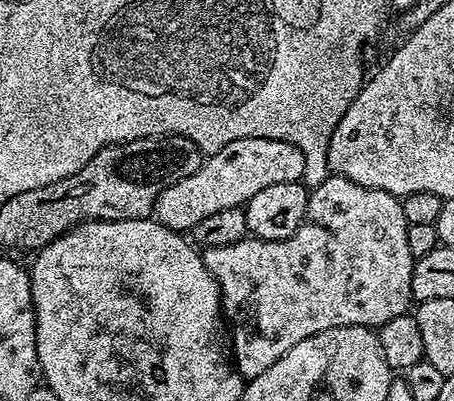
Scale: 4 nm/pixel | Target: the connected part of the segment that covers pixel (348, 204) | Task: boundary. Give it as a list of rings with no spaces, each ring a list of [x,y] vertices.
[[[327,176],[319,186],[313,187],[309,191],[309,196],[304,220],[300,224],[300,228],[296,228],[296,232],[292,232],[292,236],[288,236],[284,240],[260,240],[253,236],[247,236],[236,244],[224,244],[220,248],[208,246],[201,251],[204,264],[208,268],[208,272],[212,272],[222,293],[222,310],[225,321],[228,323],[228,341],[232,347],[234,365],[243,379],[249,380],[260,376],[260,372],[272,368],[272,364],[276,364],[276,360],[280,360],[280,356],[284,356],[284,352],[288,352],[288,348],[296,348],[296,344],[300,344],[300,340],[308,340],[308,336],[316,336],[316,332],[324,332],[328,328],[340,328],[341,326],[377,328],[388,324],[388,320],[396,320],[396,316],[407,313],[411,309],[412,268],[416,260],[408,248],[408,226],[404,220],[404,208],[399,195],[389,194],[376,188],[364,188],[347,178]]]

